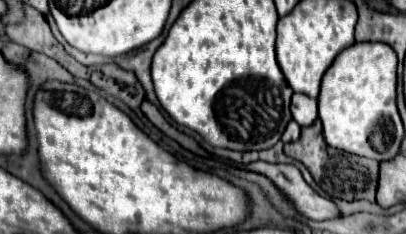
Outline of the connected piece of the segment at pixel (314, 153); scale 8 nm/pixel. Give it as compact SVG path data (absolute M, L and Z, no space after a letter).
M310 127L306 129L310 133L304 133L304 137L308 135L308 139L294 141L284 145L284 153L300 163L304 163L304 167L310 171L310 175L314 177L314 181L330 195L336 199L344 199L344 201L356 201L356 199L366 199L366 201L376 201L376 185L378 185L378 163L372 159L362 159L356 155L348 155L344 151L336 151L332 147L328 147L322 137L320 127Z

